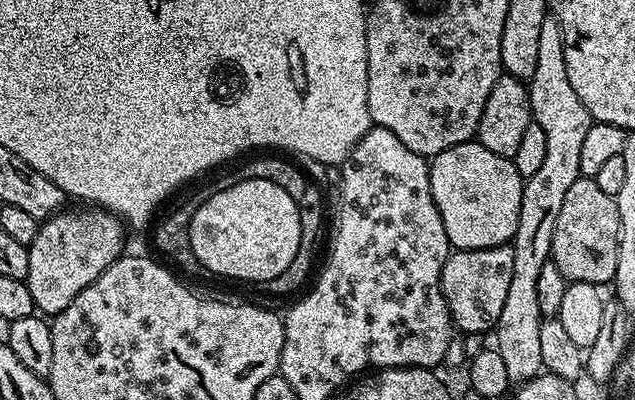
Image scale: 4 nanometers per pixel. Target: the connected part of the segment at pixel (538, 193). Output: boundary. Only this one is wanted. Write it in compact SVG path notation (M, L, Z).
M554 16L542 23L538 43L538 64L531 81L527 82L532 120L546 135L546 159L535 175L530 175L522 191L522 207L518 215L518 231L510 242L514 251L514 276L510 279L510 295L502 307L499 328L504 329L498 348L506 359L509 382L523 383L540 376L544 364L538 352L538 331L542 314L538 303L538 275L552 256L554 223L566 199L566 190L580 178L578 163L582 160L582 143L593 119L582 107L582 99L574 91L566 75L566 51L562 43L562 27Z

